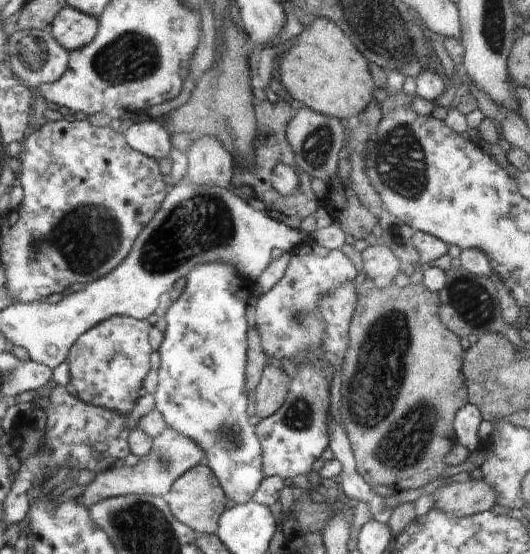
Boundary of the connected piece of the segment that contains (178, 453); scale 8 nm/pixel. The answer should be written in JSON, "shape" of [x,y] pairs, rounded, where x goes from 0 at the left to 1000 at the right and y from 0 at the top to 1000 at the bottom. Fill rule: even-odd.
{"shape":[[[317,771],[306,783],[287,792],[287,812],[257,838],[247,843],[236,839],[230,845],[211,843],[200,852],[185,852],[177,866],[160,877],[151,897],[138,904],[158,917],[170,917],[181,906],[211,895],[272,892],[304,897],[321,888],[321,881],[340,859],[351,856],[364,841],[381,838],[383,827],[385,816],[370,798]]]}

